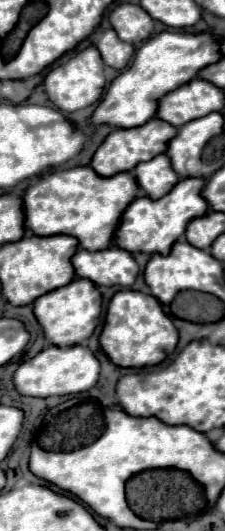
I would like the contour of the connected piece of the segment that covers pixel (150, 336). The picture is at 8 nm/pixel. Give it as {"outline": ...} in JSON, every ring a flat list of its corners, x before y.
{"outline":[[125,289,117,291,107,307,105,327,99,335,99,345,111,363,119,367,151,367,161,363,177,345,177,329,173,321,163,313,155,297,141,291]]}

